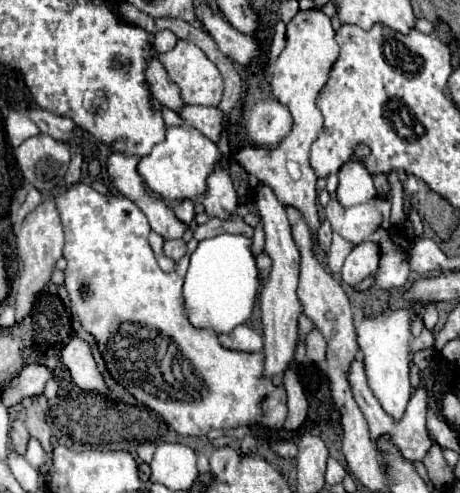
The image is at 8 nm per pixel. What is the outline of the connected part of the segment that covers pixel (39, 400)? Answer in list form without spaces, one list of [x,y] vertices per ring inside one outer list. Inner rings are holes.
[[[44,394],[40,396],[34,396],[34,398],[26,398],[24,402],[24,408],[26,408],[26,428],[30,432],[30,436],[38,438],[40,444],[44,446],[46,452],[50,452],[50,436],[52,436],[52,430],[50,430],[50,424],[48,424],[48,400]]]

